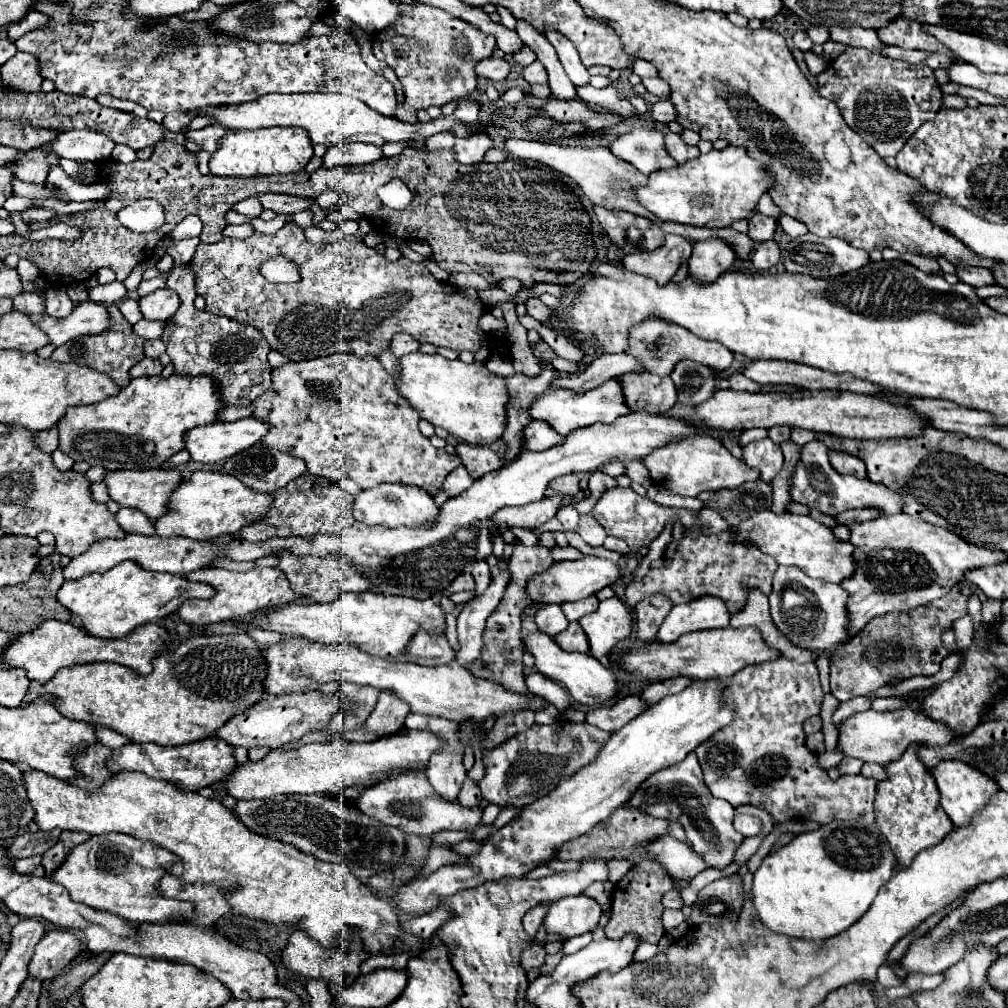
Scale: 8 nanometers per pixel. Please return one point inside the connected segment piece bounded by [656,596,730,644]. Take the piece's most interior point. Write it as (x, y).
(708, 612)

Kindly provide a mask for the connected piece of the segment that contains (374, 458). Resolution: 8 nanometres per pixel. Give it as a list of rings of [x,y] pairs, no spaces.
[[[330,354],[314,360],[286,362],[284,366],[272,370],[272,386],[252,404],[256,408],[254,416],[272,426],[262,438],[262,444],[302,458],[308,472],[314,476],[324,476],[336,482],[352,478],[364,490],[382,482],[400,482],[434,494],[442,486],[444,478],[460,466],[458,456],[446,454],[442,448],[434,448],[430,440],[420,434],[420,416],[408,408],[408,402],[396,392],[394,378],[372,356],[358,358],[354,354]]]

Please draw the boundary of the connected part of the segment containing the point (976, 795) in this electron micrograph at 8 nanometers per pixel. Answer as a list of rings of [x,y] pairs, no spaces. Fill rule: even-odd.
[[[960,760],[940,762],[936,768],[930,770],[930,774],[936,780],[936,786],[940,792],[940,806],[950,816],[954,826],[968,824],[970,818],[974,816],[974,812],[982,810],[988,804],[990,796],[994,796],[998,792],[996,782],[992,778],[980,774],[980,770],[976,770],[976,768],[968,768],[968,764],[960,764]]]

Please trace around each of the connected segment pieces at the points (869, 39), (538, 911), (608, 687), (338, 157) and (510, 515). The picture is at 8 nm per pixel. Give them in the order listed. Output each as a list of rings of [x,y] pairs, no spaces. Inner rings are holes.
[[[832,26],[830,34],[832,34],[830,38],[834,42],[842,42],[846,46],[858,46],[858,48],[868,48],[868,50],[886,48],[886,44],[878,38],[876,30],[866,30],[866,28],[860,28],[860,26],[852,26],[852,28]]]
[[[544,902],[544,904],[538,904],[538,908],[530,908],[526,914],[524,914],[524,930],[526,930],[526,934],[530,936],[530,938],[534,938],[536,936],[536,930],[538,930],[538,926],[542,924],[542,920],[544,920],[544,916],[546,916],[546,912],[548,912],[548,902]]]
[[[536,632],[530,634],[524,640],[526,650],[536,658],[536,668],[540,674],[544,674],[546,678],[554,680],[554,682],[562,682],[566,686],[566,690],[570,692],[570,696],[586,706],[604,706],[610,700],[614,700],[618,696],[618,682],[616,676],[610,668],[602,666],[594,656],[590,654],[570,654],[564,652],[550,636],[546,636],[544,632]]]
[[[354,142],[354,144],[336,144],[330,146],[326,156],[324,156],[324,168],[334,168],[334,166],[354,166],[354,164],[370,164],[380,160],[382,148],[374,146],[374,144],[362,144],[362,142]]]
[[[554,494],[554,498],[544,498],[538,502],[530,502],[524,506],[516,506],[516,508],[500,508],[500,512],[496,512],[496,516],[490,518],[492,524],[498,524],[498,528],[504,526],[520,526],[520,528],[538,528],[544,522],[548,522],[550,518],[556,516],[558,508],[562,506],[564,496]]]

